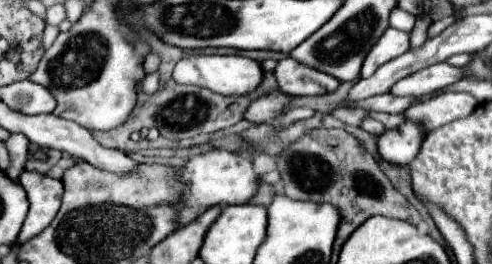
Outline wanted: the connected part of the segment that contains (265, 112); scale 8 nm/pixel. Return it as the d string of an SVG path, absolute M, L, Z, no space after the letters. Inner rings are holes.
M274 91L268 93L264 97L258 97L244 113L244 119L254 121L254 123L266 123L270 119L274 119L278 113L282 113L282 109L290 103L290 95L282 93L282 91Z

